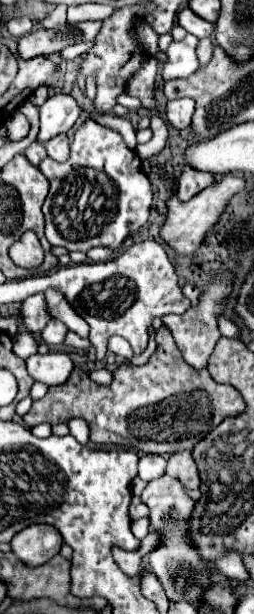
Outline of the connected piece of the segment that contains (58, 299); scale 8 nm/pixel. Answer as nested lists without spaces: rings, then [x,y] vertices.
[[[50,288],[50,292],[46,292],[46,300],[50,302],[50,314],[54,314],[56,320],[64,322],[68,326],[68,330],[76,332],[82,338],[88,338],[90,334],[90,326],[86,324],[86,320],[72,308],[72,304],[66,300],[66,296],[58,290],[58,288]]]

